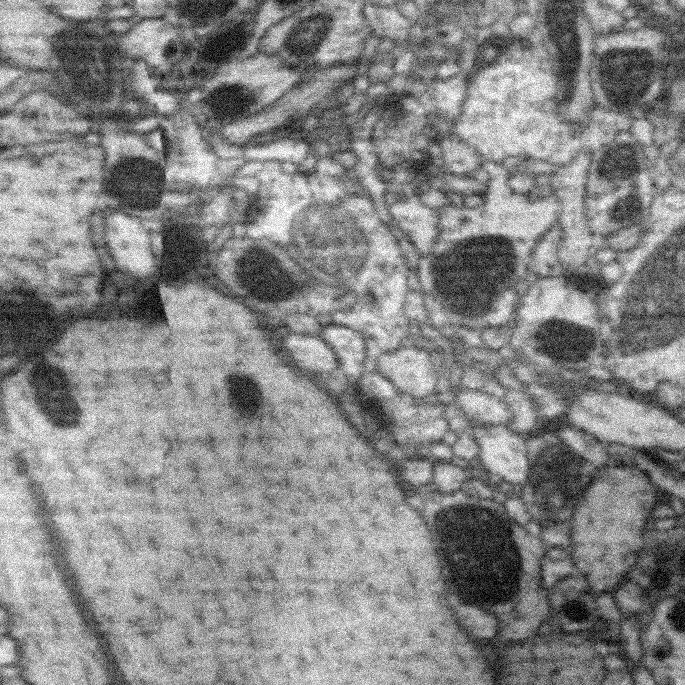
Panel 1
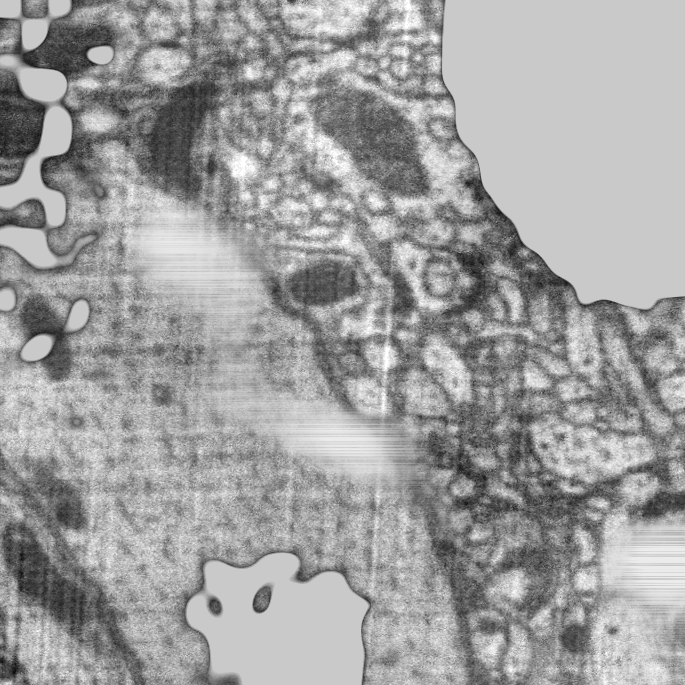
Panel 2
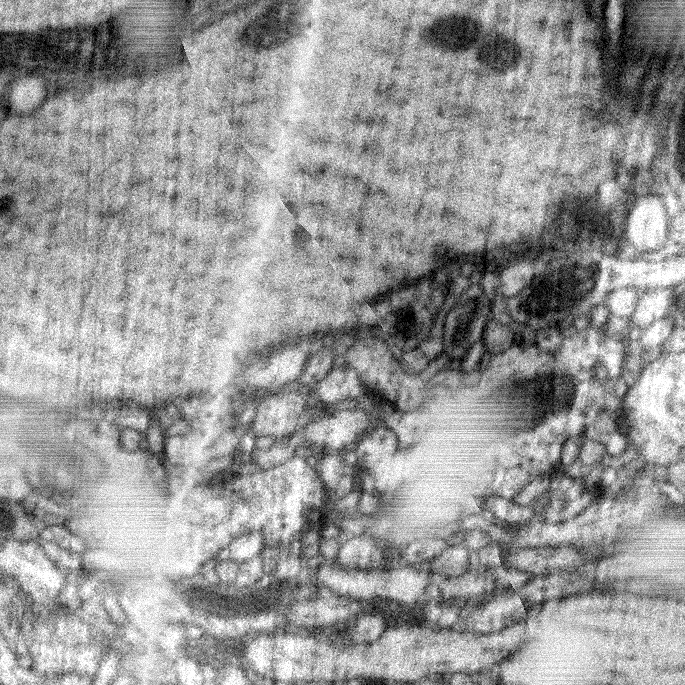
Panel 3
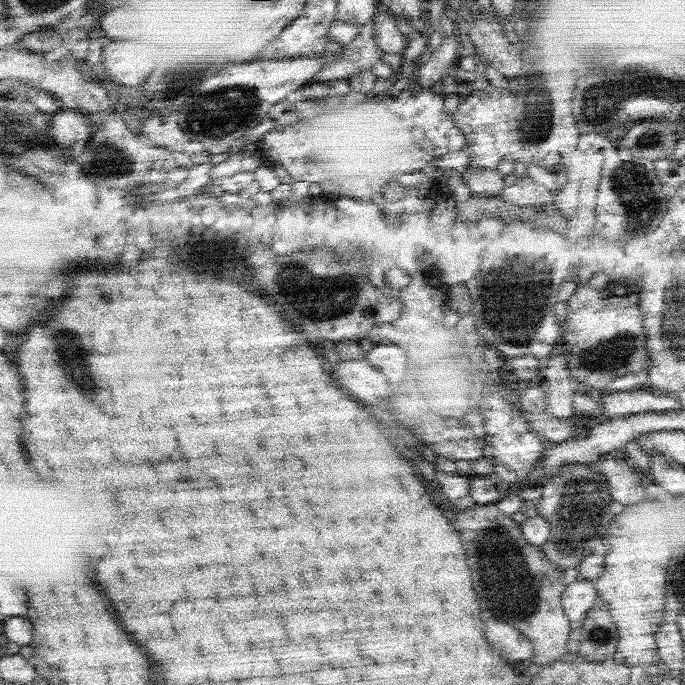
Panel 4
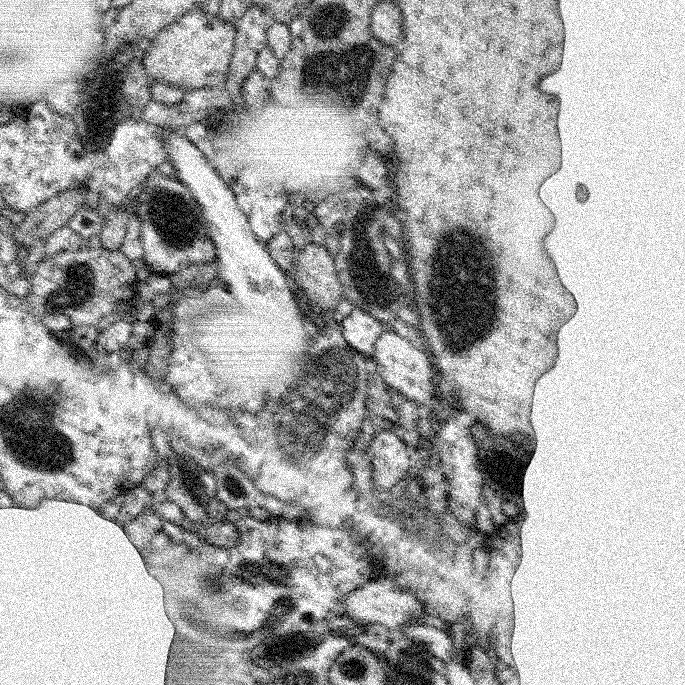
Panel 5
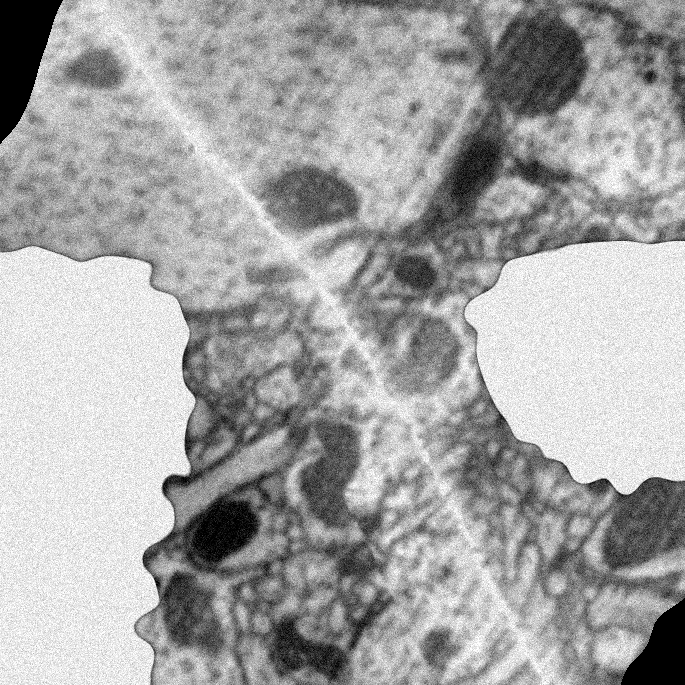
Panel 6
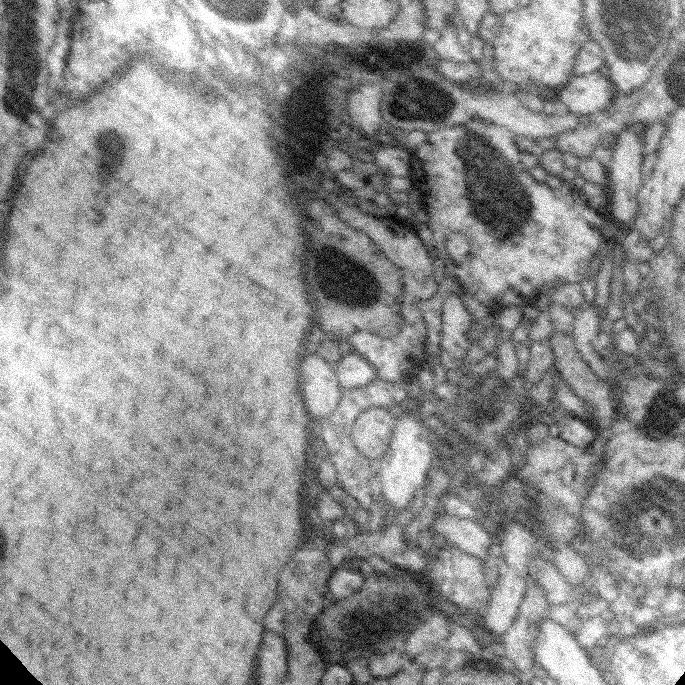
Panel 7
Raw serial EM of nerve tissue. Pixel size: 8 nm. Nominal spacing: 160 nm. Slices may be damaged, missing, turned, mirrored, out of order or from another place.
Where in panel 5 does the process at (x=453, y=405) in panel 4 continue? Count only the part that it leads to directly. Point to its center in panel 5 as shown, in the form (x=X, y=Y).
(x=316, y=272)

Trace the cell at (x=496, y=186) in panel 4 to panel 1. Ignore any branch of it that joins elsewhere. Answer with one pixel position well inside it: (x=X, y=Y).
(x=458, y=157)

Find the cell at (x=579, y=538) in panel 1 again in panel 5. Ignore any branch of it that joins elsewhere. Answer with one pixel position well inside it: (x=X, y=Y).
(x=195, y=50)

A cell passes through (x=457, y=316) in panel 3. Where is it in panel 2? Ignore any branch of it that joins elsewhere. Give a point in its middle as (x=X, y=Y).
(x=290, y=211)

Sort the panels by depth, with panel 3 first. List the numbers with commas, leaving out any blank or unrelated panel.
3, 2, 7, 4, 1, 6, 5

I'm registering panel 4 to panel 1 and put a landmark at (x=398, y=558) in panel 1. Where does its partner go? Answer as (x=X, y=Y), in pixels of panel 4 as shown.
(x=427, y=578)

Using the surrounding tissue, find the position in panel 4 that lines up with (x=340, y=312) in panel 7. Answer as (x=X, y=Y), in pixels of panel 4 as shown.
(x=350, y=320)

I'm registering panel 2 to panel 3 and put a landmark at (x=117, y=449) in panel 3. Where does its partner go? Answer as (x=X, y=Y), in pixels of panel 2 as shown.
(x=482, y=543)

